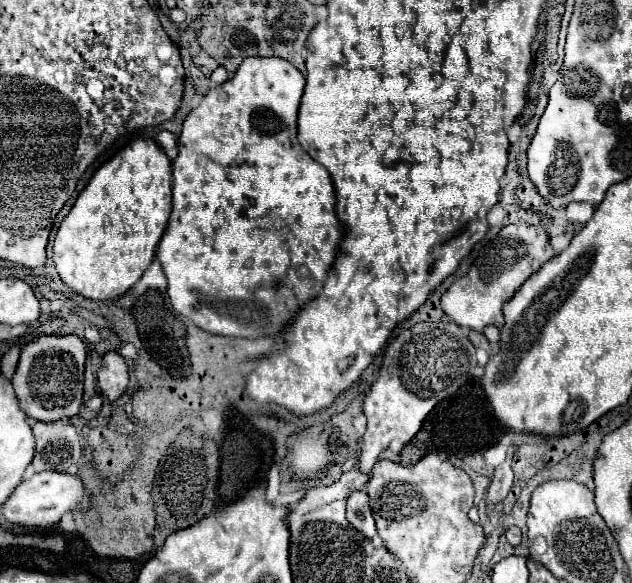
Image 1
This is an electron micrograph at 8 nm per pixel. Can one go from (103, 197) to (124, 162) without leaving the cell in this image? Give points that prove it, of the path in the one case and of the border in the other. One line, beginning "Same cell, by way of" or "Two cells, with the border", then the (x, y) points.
Same cell, by way of (98, 184), (119, 179)

